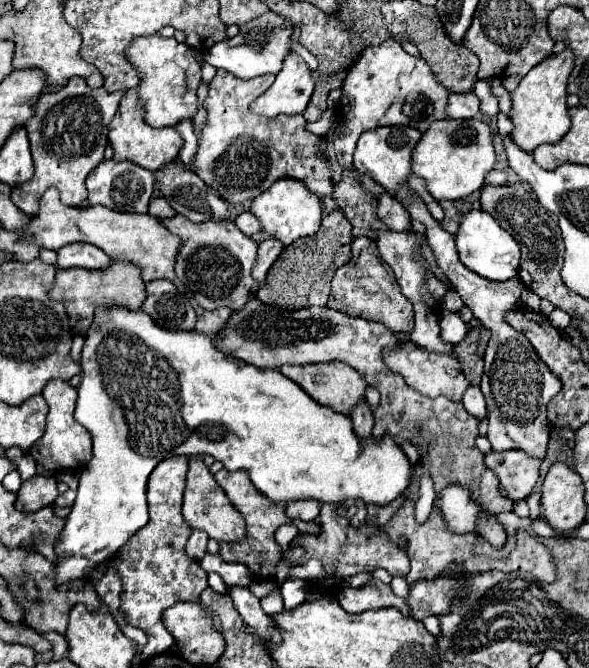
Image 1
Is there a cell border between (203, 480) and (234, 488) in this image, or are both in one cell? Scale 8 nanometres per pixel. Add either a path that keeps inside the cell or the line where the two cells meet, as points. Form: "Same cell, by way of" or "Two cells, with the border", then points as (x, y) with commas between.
Two cells, with the border (214, 475), (217, 484), (223, 488), (233, 506), (243, 515), (247, 529), (247, 535), (242, 542), (235, 545), (222, 545)

